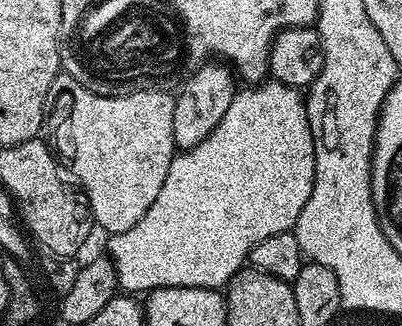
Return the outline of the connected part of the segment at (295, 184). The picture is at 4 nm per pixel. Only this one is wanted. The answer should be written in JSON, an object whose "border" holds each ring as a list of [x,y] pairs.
{"border":[[[276,80],[241,88],[234,93],[231,108],[223,120],[195,148],[174,153],[167,180],[155,196],[155,204],[147,208],[143,220],[127,232],[108,239],[107,257],[117,273],[117,285],[122,291],[148,292],[159,288],[228,287],[237,271],[246,265],[255,244],[263,244],[271,236],[288,234],[303,212],[303,204],[313,191],[315,180],[315,140],[307,120],[307,108],[302,91]]]}

